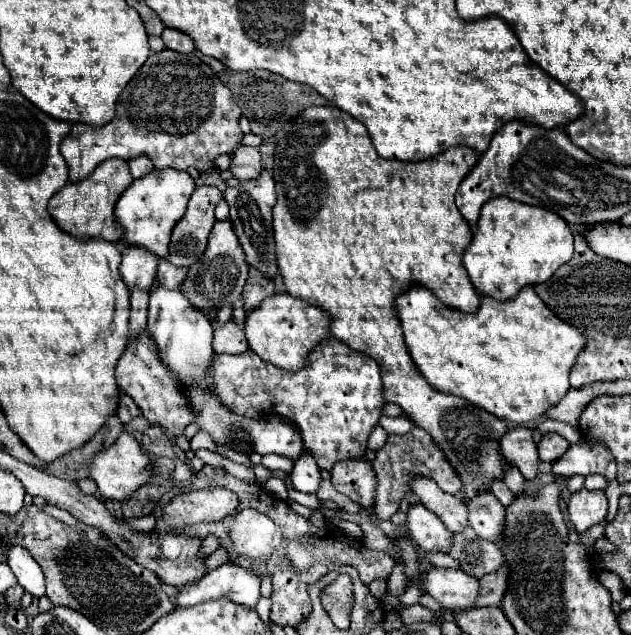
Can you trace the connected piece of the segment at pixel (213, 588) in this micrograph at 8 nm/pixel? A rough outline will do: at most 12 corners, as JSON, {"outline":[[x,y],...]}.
{"outline":[[234,563],[180,589],[178,607],[220,597],[256,607],[260,577]]}

